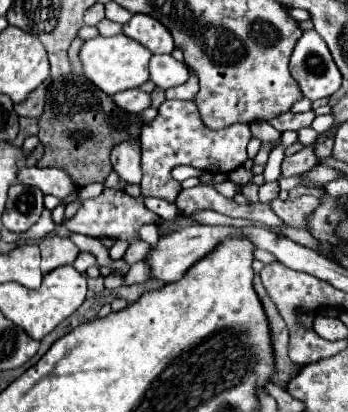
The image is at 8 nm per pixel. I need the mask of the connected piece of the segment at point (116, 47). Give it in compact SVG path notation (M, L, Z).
M117 35L117 37L95 37L85 41L79 55L87 79L91 79L91 83L95 83L101 91L107 91L107 95L115 95L119 91L141 87L149 79L147 63L153 53L141 43L129 39L127 35Z

